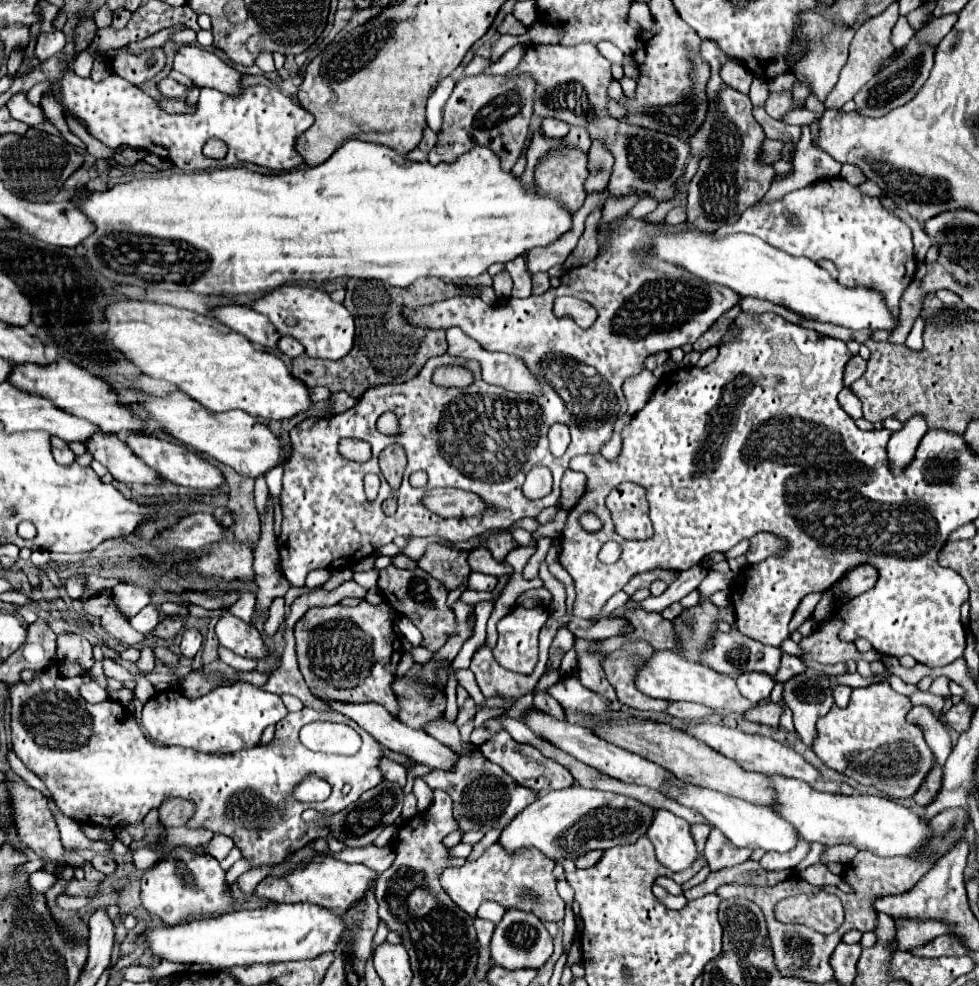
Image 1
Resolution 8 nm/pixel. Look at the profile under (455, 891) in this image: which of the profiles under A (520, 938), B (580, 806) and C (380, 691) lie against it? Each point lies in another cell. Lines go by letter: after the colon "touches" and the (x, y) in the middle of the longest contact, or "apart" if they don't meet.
A: touches (525, 911)
B: touches (526, 847)
C: apart

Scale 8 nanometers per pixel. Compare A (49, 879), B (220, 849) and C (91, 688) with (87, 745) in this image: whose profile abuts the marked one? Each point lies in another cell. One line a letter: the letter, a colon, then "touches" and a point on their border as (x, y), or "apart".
A: apart
B: touches (228, 836)
C: touches (83, 698)

